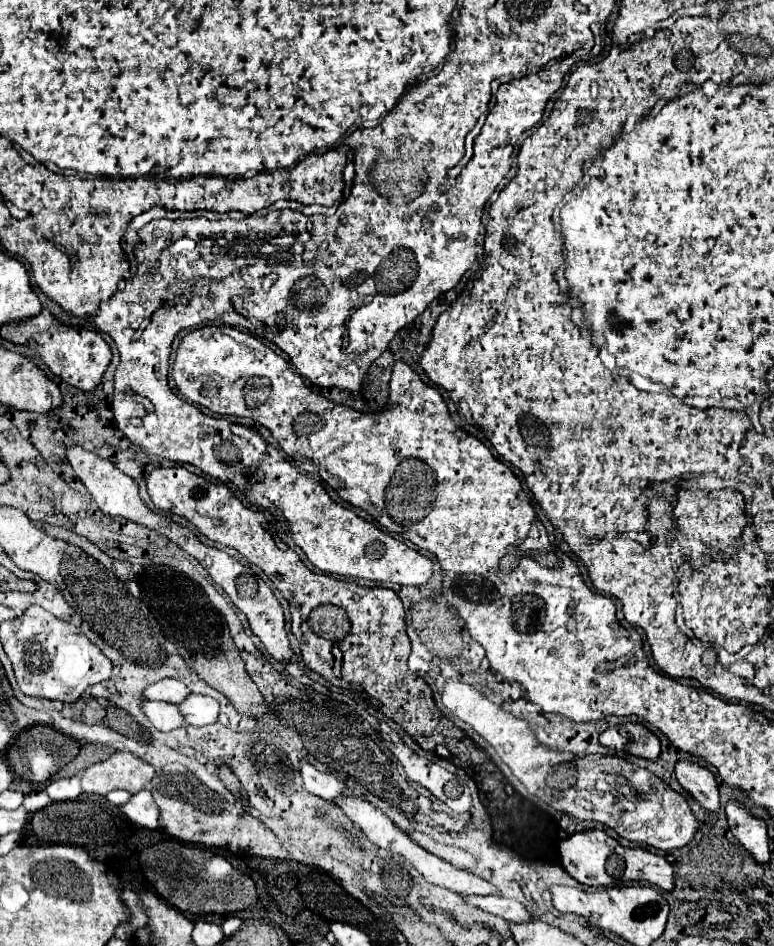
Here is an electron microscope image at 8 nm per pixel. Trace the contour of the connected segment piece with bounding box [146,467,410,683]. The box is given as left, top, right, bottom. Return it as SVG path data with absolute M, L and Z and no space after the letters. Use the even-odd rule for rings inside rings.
M158 467L148 477L148 493L152 497L152 503L162 511L172 511L176 515L184 515L190 523L198 527L208 539L234 547L238 553L242 553L246 559L250 559L255 567L258 567L266 577L282 591L282 595L290 603L292 611L292 633L296 635L302 651L304 663L326 677L330 683L336 683L344 671L336 671L336 659L332 659L332 647L340 647L340 651L352 651L360 639L372 639L372 643L392 643L400 655L410 655L410 647L404 647L404 643L410 643L406 635L406 621L402 615L402 601L392 589L386 587L360 587L342 579L334 579L332 575L314 573L310 571L298 557L298 553L290 547L282 547L274 535L268 531L268 519L260 511L252 511L240 503L240 499L234 497L234 493L226 485L216 485L204 479L202 475L190 473L182 467ZM334 603L342 607L352 623L352 629L348 635L338 641L326 641L310 631L306 619L308 613L316 605L328 605Z

